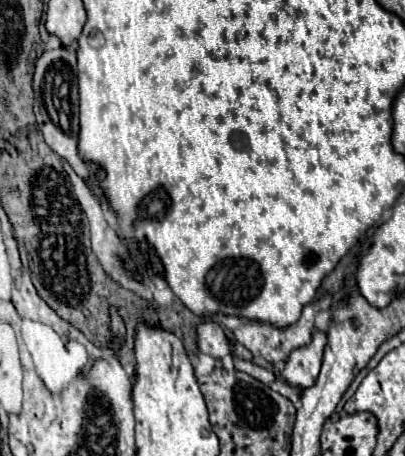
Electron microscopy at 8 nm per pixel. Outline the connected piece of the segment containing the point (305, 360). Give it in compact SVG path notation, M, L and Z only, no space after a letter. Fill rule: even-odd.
M315 329L311 333L311 343L291 351L289 361L285 369L281 371L281 377L285 377L289 385L299 385L301 389L307 389L309 385L313 385L321 369L321 357L323 357L325 343L327 343L327 333Z

